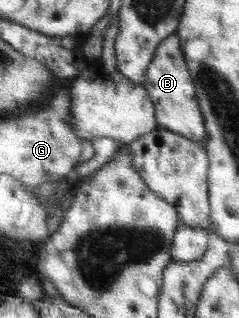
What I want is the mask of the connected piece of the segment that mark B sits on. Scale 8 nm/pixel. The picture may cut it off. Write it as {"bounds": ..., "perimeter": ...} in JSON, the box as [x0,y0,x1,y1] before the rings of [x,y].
{"bounds":[143,33,208,146],"perimeter":[[[176,33],[167,36],[157,46],[153,59],[148,65],[143,87],[153,102],[158,125],[191,141],[203,141],[205,146],[208,137],[205,119],[195,95],[195,84],[180,48],[180,37]]]}

